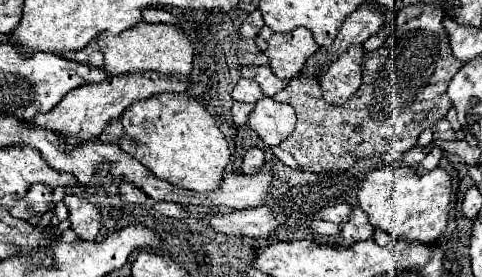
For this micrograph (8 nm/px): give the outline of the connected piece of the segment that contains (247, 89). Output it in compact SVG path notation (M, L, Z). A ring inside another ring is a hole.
M240 79L232 91L232 99L236 101L244 101L244 103L252 103L252 101L258 101L258 97L264 97L264 93L260 91L260 87L250 81L250 79Z

